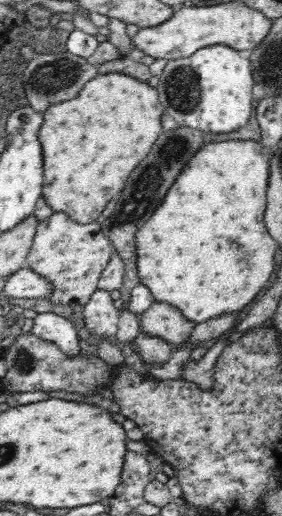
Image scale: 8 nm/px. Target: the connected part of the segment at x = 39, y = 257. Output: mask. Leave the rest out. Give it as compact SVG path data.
M53 212L51 216L48 216L44 221L37 224L36 234L34 235L32 246L29 250L27 256L26 267L28 269L32 269L32 271L36 271L40 277L44 278L44 280L50 283L50 294L48 296L44 296L52 305L66 305L71 308L74 306L84 306L92 296L92 293L98 290L98 281L102 271L107 267L107 264L110 262L111 254L113 253L112 243L108 241L106 235L102 233L102 227L98 223L76 223L73 222L66 214L62 212Z

